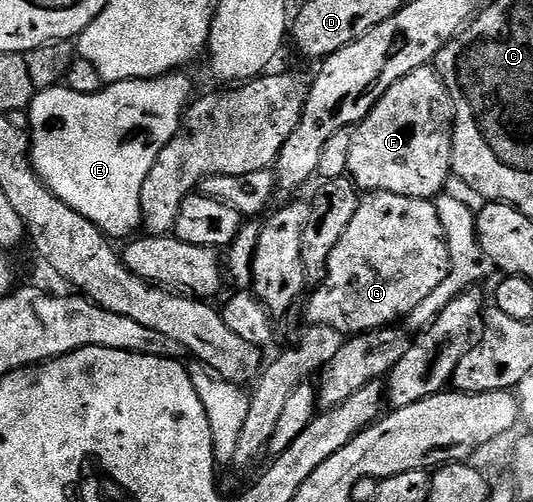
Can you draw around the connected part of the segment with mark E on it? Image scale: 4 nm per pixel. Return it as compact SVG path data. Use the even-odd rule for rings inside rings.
M183 72L163 74L159 78L134 78L112 82L95 94L68 90L66 85L40 90L29 107L29 153L39 179L73 212L81 212L98 230L112 239L126 239L140 229L141 188L161 152L175 138L183 121L185 107L192 101L191 82Z

